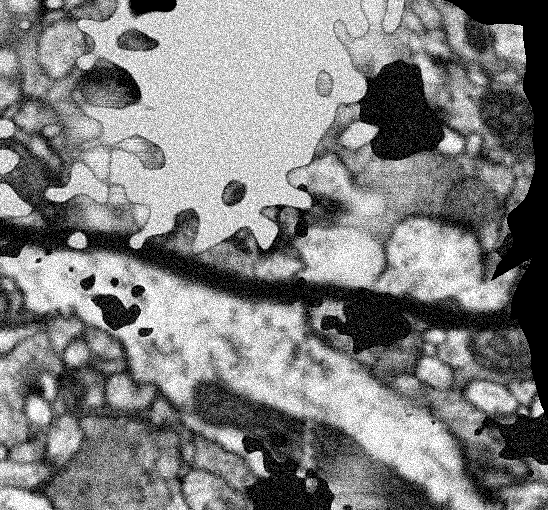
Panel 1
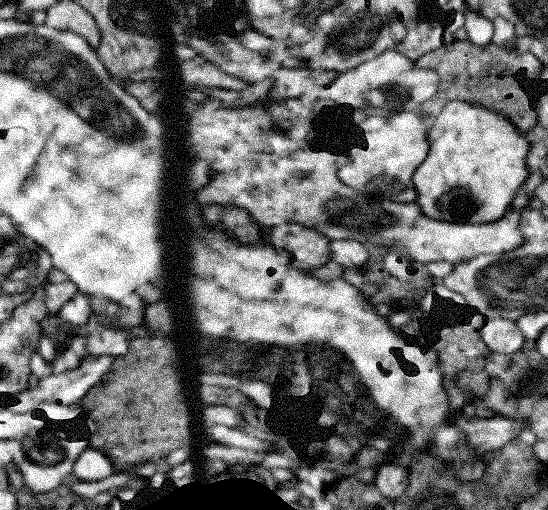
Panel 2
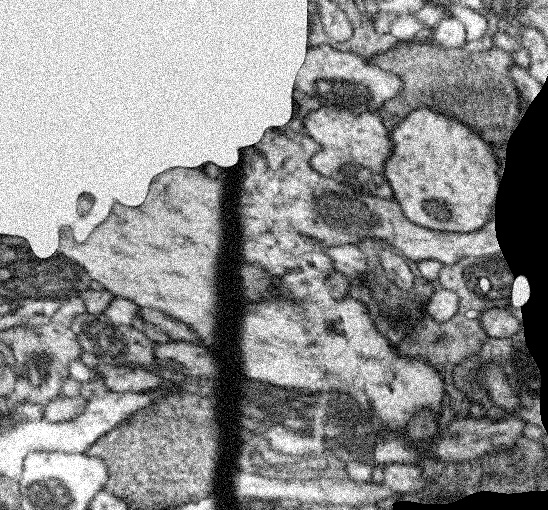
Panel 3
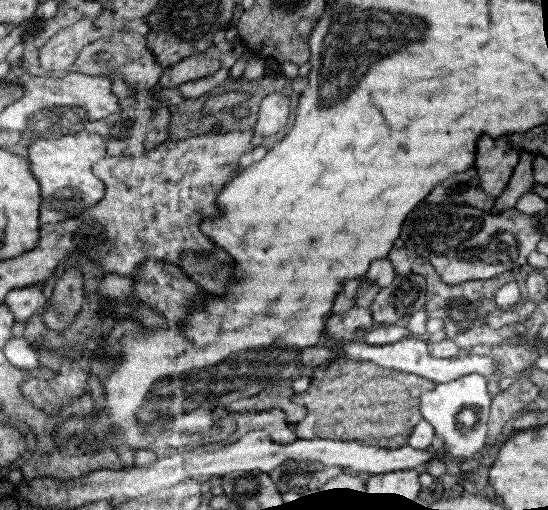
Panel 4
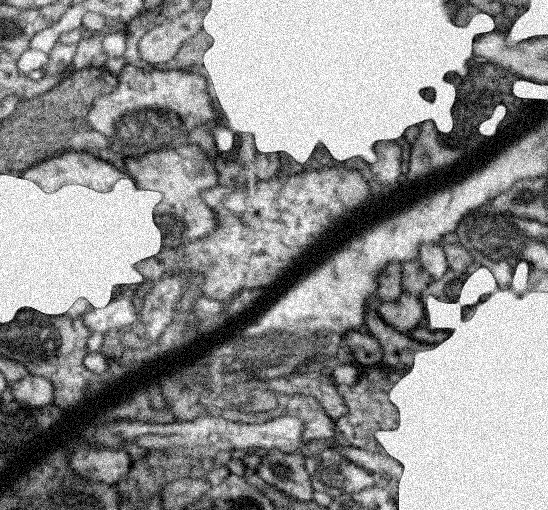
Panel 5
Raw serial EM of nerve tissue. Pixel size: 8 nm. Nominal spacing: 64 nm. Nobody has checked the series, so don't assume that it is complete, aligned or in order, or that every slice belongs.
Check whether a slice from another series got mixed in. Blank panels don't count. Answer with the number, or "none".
none

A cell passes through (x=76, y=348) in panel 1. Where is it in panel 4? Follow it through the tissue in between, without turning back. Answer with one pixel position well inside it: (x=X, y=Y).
(x=380, y=272)

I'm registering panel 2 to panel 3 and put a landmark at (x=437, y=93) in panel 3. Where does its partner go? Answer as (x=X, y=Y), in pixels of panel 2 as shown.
(x=468, y=91)

